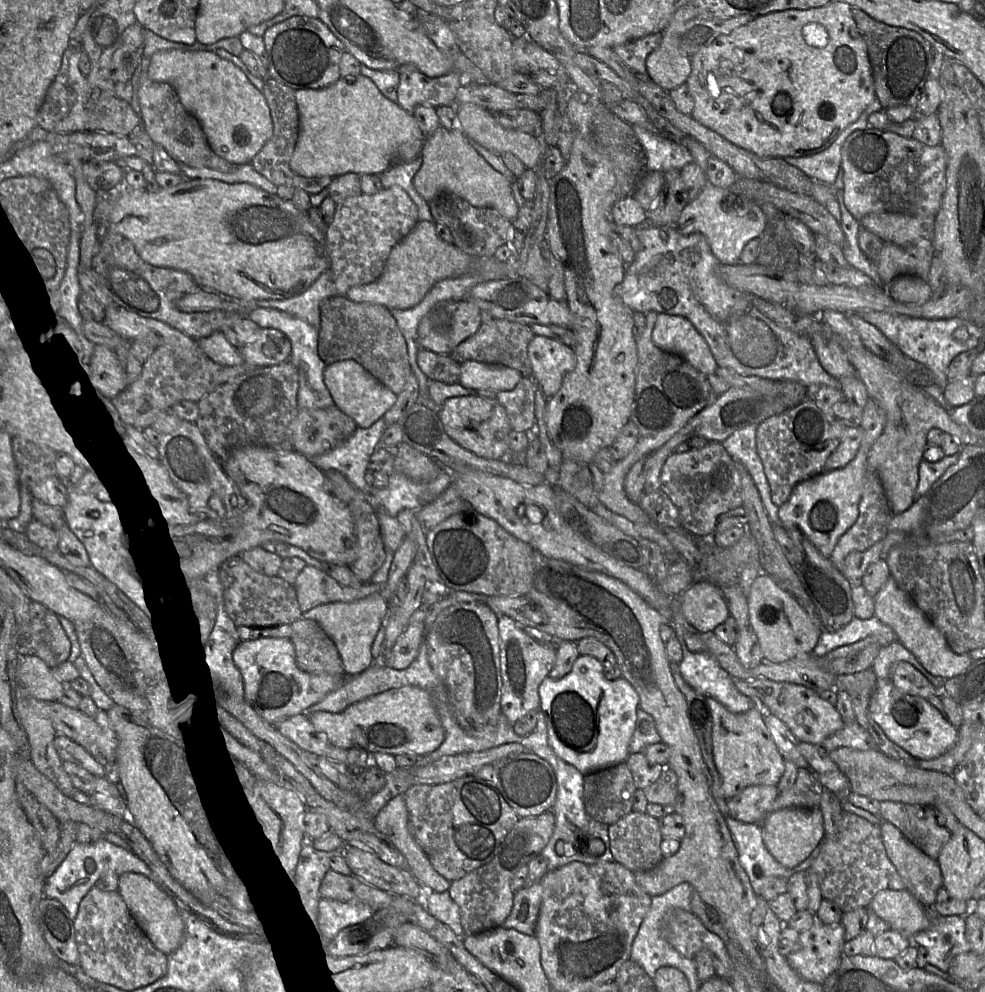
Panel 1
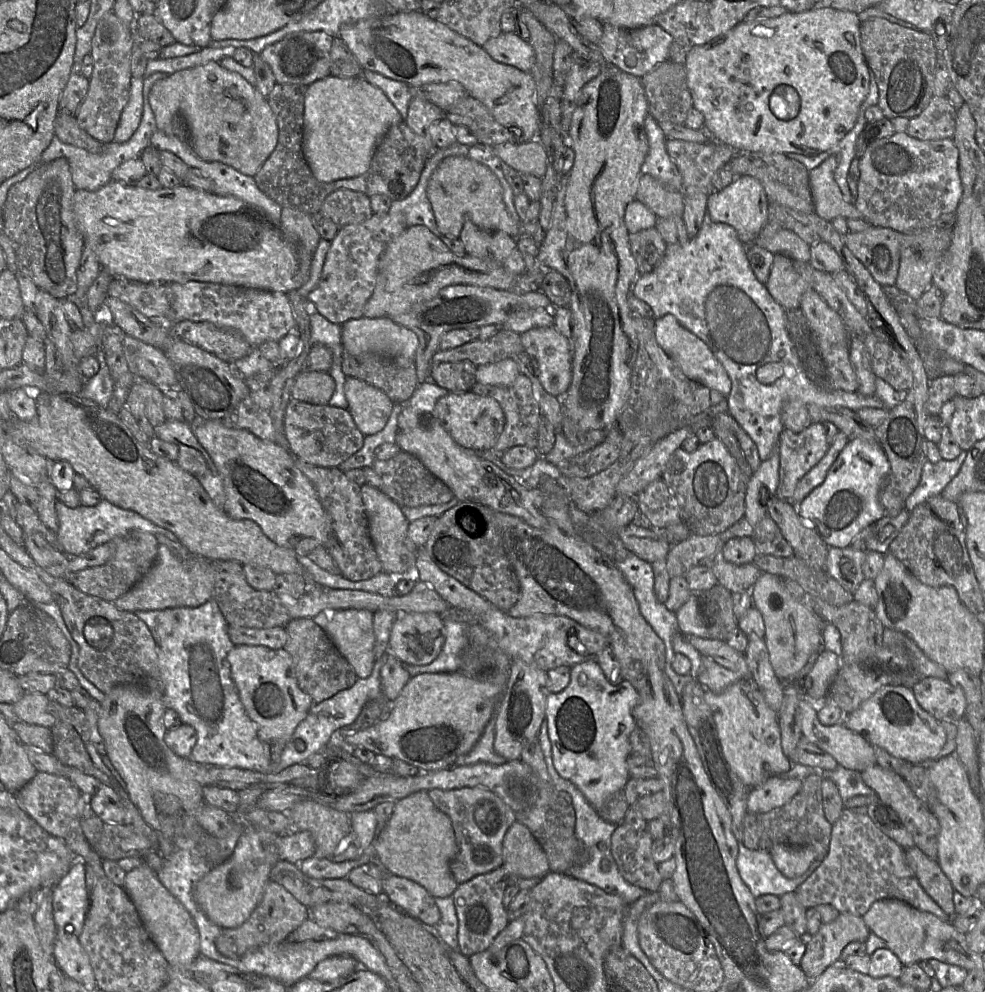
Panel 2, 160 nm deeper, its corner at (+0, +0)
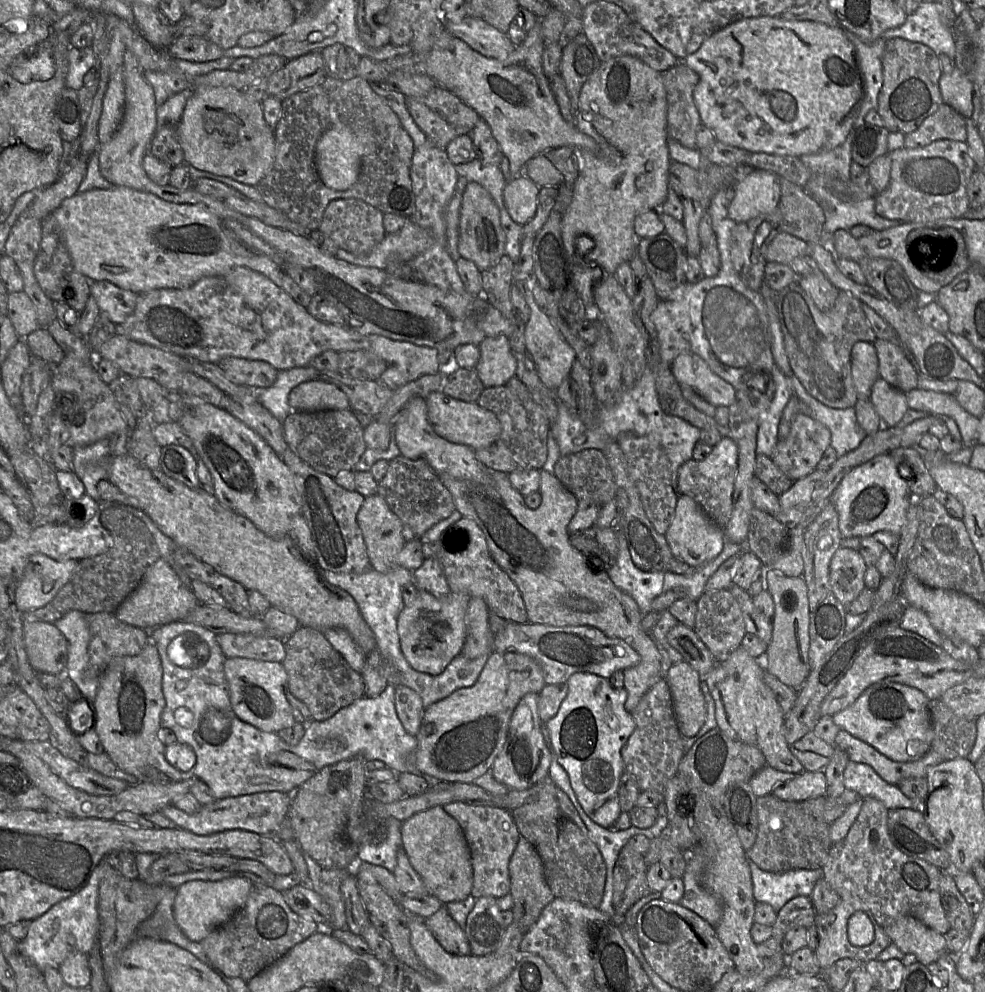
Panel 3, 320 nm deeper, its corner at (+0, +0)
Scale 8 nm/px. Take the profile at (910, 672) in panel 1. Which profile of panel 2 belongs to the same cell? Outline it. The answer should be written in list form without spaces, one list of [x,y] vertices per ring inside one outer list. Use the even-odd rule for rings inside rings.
[[[923,677],[911,689],[920,706],[938,721],[957,723],[965,718],[967,701],[964,691],[948,680]]]

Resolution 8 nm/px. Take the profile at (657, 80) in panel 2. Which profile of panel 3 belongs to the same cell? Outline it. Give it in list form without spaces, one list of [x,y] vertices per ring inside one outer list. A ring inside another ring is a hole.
[[[684,61],[661,72],[667,99],[667,135],[690,149],[697,149],[696,133],[701,119],[693,100],[693,91],[699,81],[698,75]]]

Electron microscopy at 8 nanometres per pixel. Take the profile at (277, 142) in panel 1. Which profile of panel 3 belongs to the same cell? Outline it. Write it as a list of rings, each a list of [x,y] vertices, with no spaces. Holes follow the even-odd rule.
[[[326,76],[317,85],[289,96],[282,101],[281,117],[274,129],[274,133],[276,140],[274,164],[268,174],[256,185],[257,190],[266,204],[282,212],[289,219],[309,231],[318,229],[326,207],[331,201],[336,199],[360,199],[383,214],[389,213],[410,217],[413,213],[415,196],[410,177],[410,168],[415,147],[398,116],[373,91],[369,81],[358,76],[349,80],[338,80]],[[332,123],[347,124],[364,147],[358,180],[347,190],[334,190],[327,187],[321,180],[316,168],[316,144]]]

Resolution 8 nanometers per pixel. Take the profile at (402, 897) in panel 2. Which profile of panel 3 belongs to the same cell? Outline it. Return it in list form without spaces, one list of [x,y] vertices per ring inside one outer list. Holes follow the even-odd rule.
[[[441,907],[431,916],[424,919],[427,928],[445,951],[454,955],[471,955],[465,929],[449,915],[446,907]]]

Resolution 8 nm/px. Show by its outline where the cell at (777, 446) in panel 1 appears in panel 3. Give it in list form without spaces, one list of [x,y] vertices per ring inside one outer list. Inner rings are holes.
[[[798,413],[792,419],[788,436],[778,440],[771,458],[788,478],[796,481],[816,469],[830,444],[831,433],[824,424]]]

